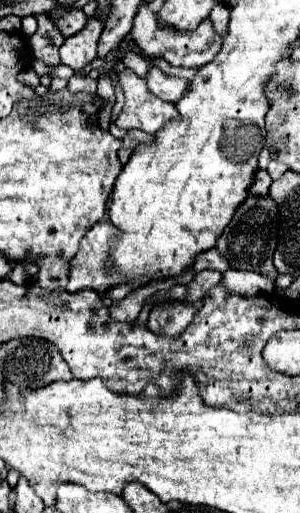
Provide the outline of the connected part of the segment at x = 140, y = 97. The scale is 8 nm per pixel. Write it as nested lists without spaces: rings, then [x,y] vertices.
[[[130,69],[116,73],[116,81],[124,89],[126,97],[126,103],[114,121],[120,129],[140,129],[154,135],[168,119],[178,117],[176,107],[160,97],[154,97],[154,93],[148,91],[146,81]]]

